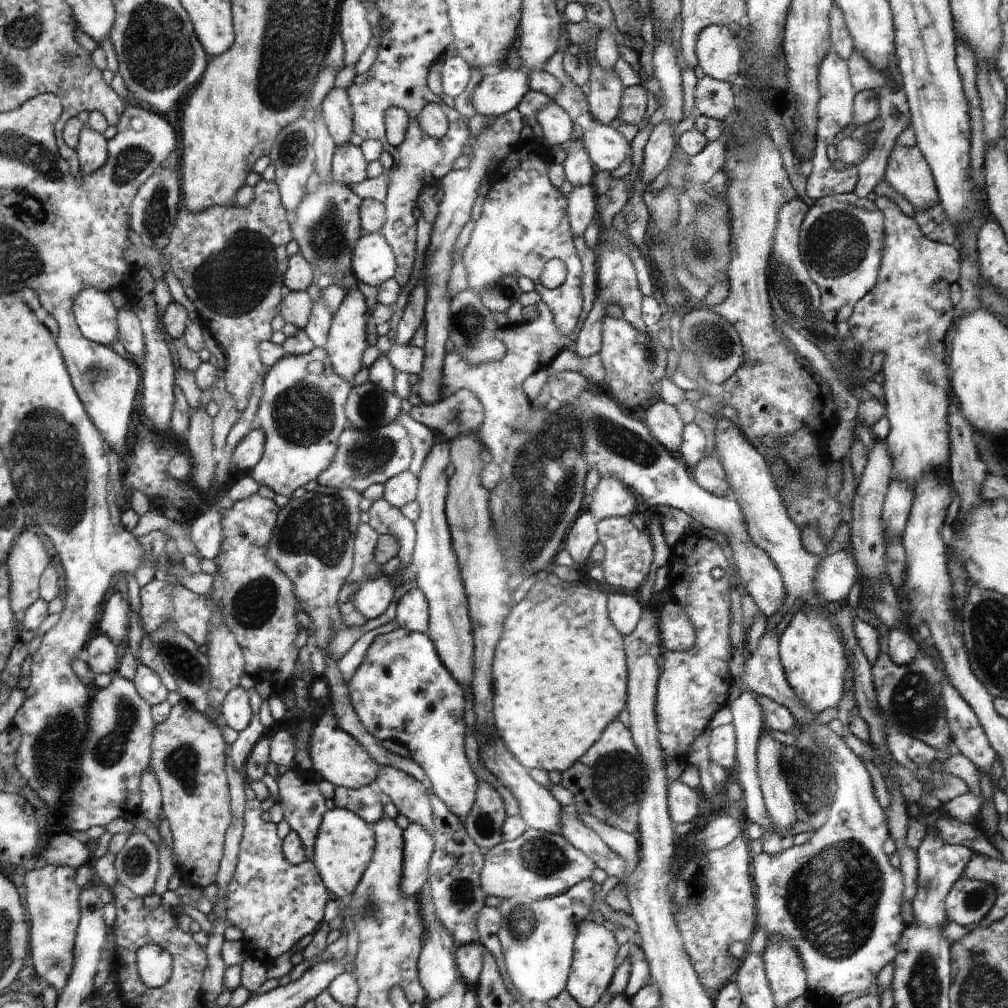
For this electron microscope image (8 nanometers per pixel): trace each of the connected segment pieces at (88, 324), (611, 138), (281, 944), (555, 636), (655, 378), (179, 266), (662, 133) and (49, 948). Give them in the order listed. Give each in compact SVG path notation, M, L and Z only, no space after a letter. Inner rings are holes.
M88 288L79 295L74 308L80 329L93 342L112 347L120 337L120 311L106 291Z
M597 120L583 123L582 140L596 170L611 174L632 155L632 144L628 144L613 124L604 125Z
M248 782L245 789L244 839L237 874L227 895L227 917L230 924L244 930L248 957L269 968L300 938L317 932L328 902L328 890L314 862L288 863L282 854L282 840L276 836L276 824L264 822L261 812L261 802Z
M537 580L528 590L524 599L515 605L503 626L502 640L495 647L494 662L496 662L496 708L494 708L496 735L502 740L511 756L528 770L537 768L546 772L552 770L564 773L591 747L596 740L602 737L602 732L618 716L618 712L624 708L626 701L626 678L630 678L626 672L627 656L624 656L625 648L622 648L622 636L614 629L612 622L608 620L608 608L606 608L606 594L592 590L582 583L563 584L552 586L545 580Z
M606 315L602 331L599 354L605 369L605 390L625 409L648 405L653 396L652 386L666 375L668 366L668 352L660 343L656 330L642 332L626 319L614 319Z
M262 179L254 187L254 193L256 198L246 208L219 205L199 214L182 208L171 237L171 245L162 252L174 275L182 283L186 295L197 306L204 326L226 351L229 363L225 375L227 391L240 411L244 411L249 403L253 384L264 374L265 365L259 354L259 346L264 340L271 341L270 322L280 312L282 280L286 280L286 244L288 240L293 240L278 184Z
M663 121L652 130L644 148L644 163L639 170L640 185L650 185L670 164L677 151L673 134L674 127L671 123Z
M47 864L26 876L28 909L32 914L32 957L37 974L62 995L71 982L76 965L77 939L83 919L82 888L76 884L77 870Z

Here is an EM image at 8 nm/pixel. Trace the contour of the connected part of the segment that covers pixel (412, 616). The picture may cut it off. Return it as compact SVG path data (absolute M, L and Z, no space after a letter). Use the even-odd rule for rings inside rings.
M418 588L411 589L398 601L396 622L400 628L416 633L427 633L430 629L430 604Z

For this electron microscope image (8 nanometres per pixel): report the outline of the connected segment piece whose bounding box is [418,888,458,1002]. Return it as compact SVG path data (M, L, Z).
M426 888L421 898L429 936L419 958L419 982L423 983L424 991L428 992L429 1001L436 1002L450 994L450 988L457 980L458 971L454 955L443 948L441 937L444 928L436 917Z

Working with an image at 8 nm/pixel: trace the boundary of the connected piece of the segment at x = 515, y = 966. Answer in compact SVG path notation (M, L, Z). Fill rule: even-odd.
M583 880L567 893L544 899L528 899L517 896L502 901L497 907L503 917L499 929L499 944L504 954L506 974L517 994L530 1002L553 1001L566 987L570 964L573 962L574 936L592 906L594 882Z

